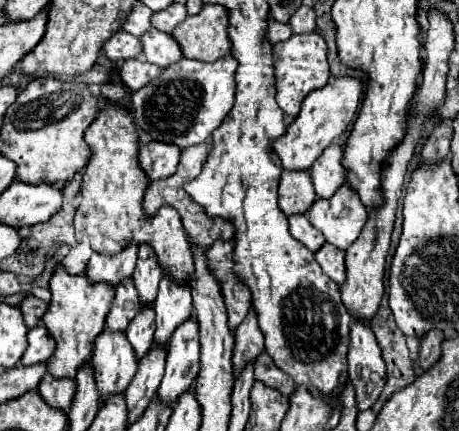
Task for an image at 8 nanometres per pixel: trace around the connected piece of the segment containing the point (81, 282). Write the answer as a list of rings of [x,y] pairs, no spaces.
[[[58,267],[50,279],[50,291],[52,291],[52,301],[50,301],[46,315],[42,317],[42,323],[46,331],[54,337],[56,351],[46,361],[46,367],[52,377],[74,379],[76,371],[82,365],[86,365],[92,357],[94,337],[98,337],[98,333],[102,333],[104,329],[104,321],[106,321],[106,315],[114,299],[114,287],[106,283],[90,285],[84,273],[68,275],[62,267]]]

